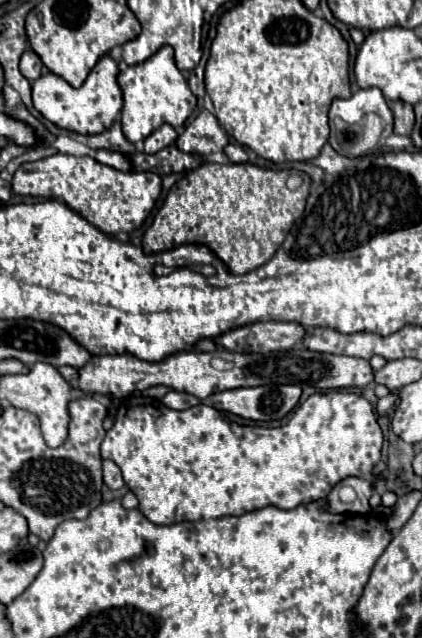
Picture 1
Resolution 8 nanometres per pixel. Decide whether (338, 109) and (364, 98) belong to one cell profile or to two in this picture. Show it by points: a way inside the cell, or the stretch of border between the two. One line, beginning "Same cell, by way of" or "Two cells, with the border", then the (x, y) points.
Same cell, by way of (351, 105)

